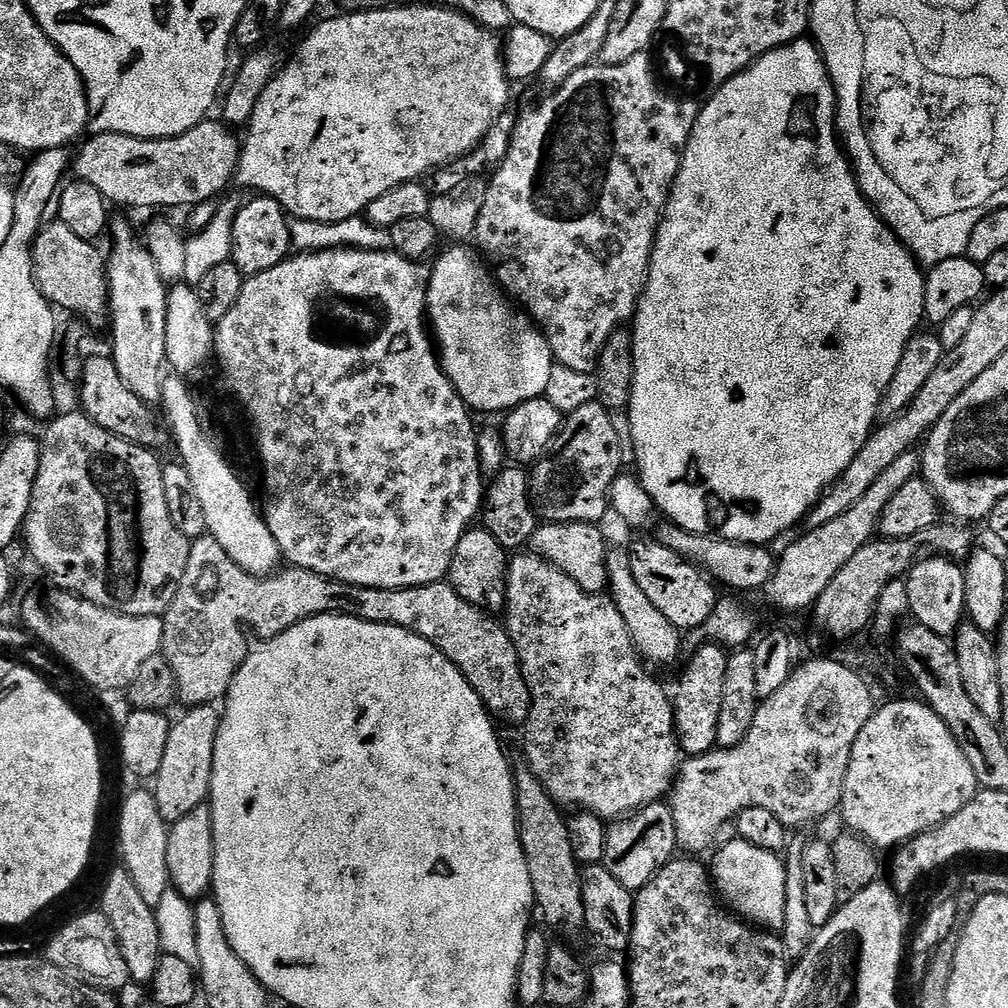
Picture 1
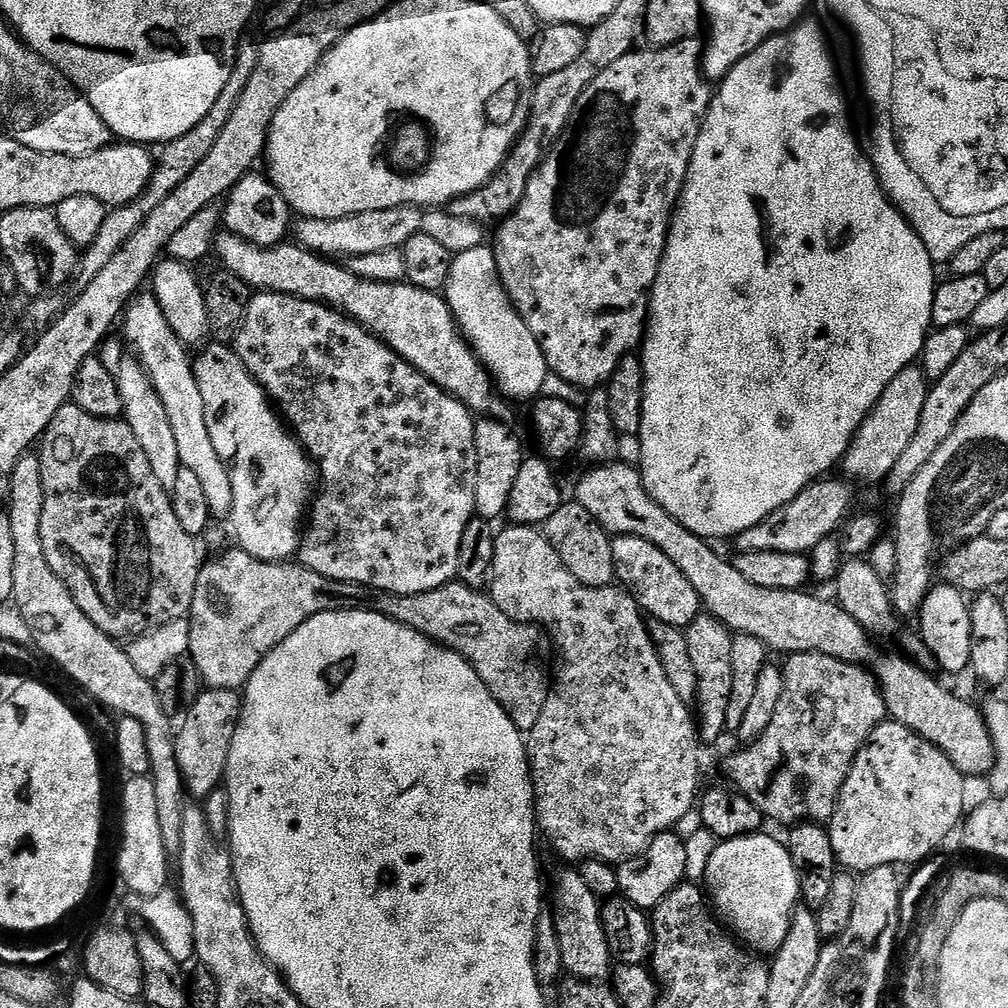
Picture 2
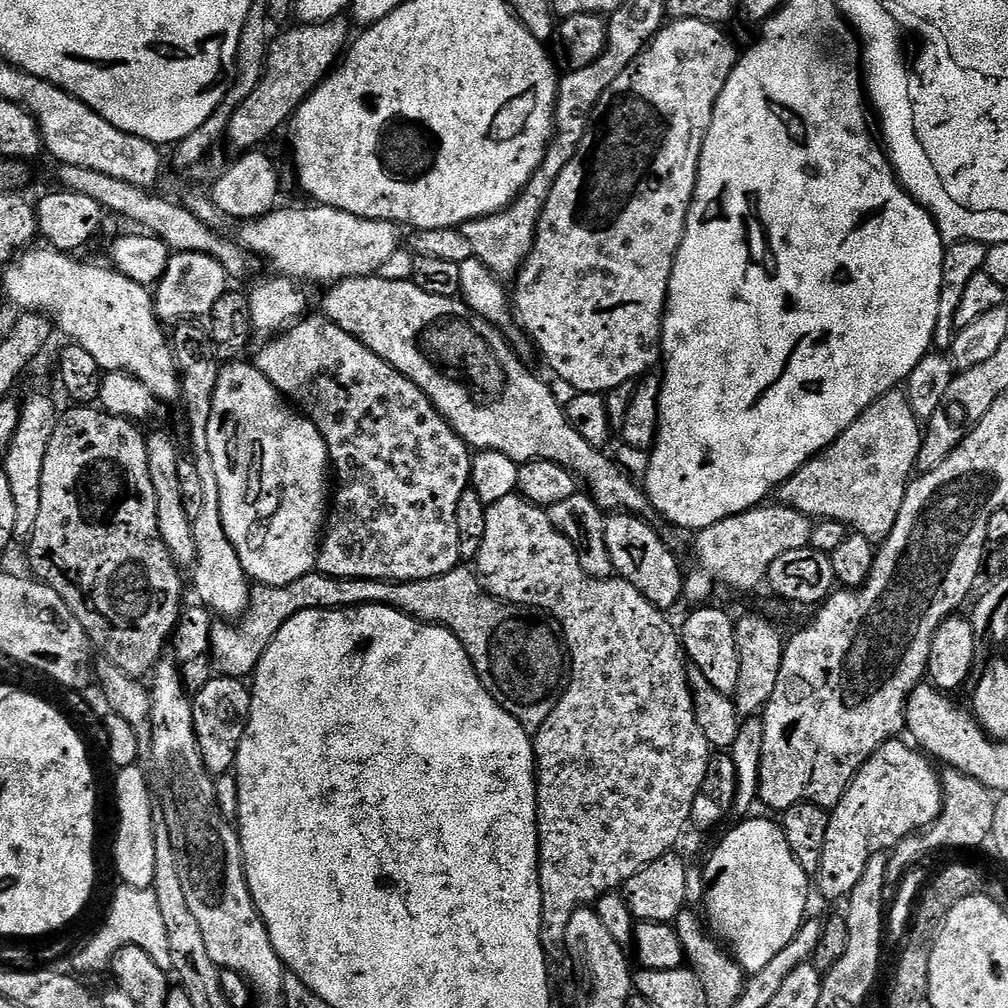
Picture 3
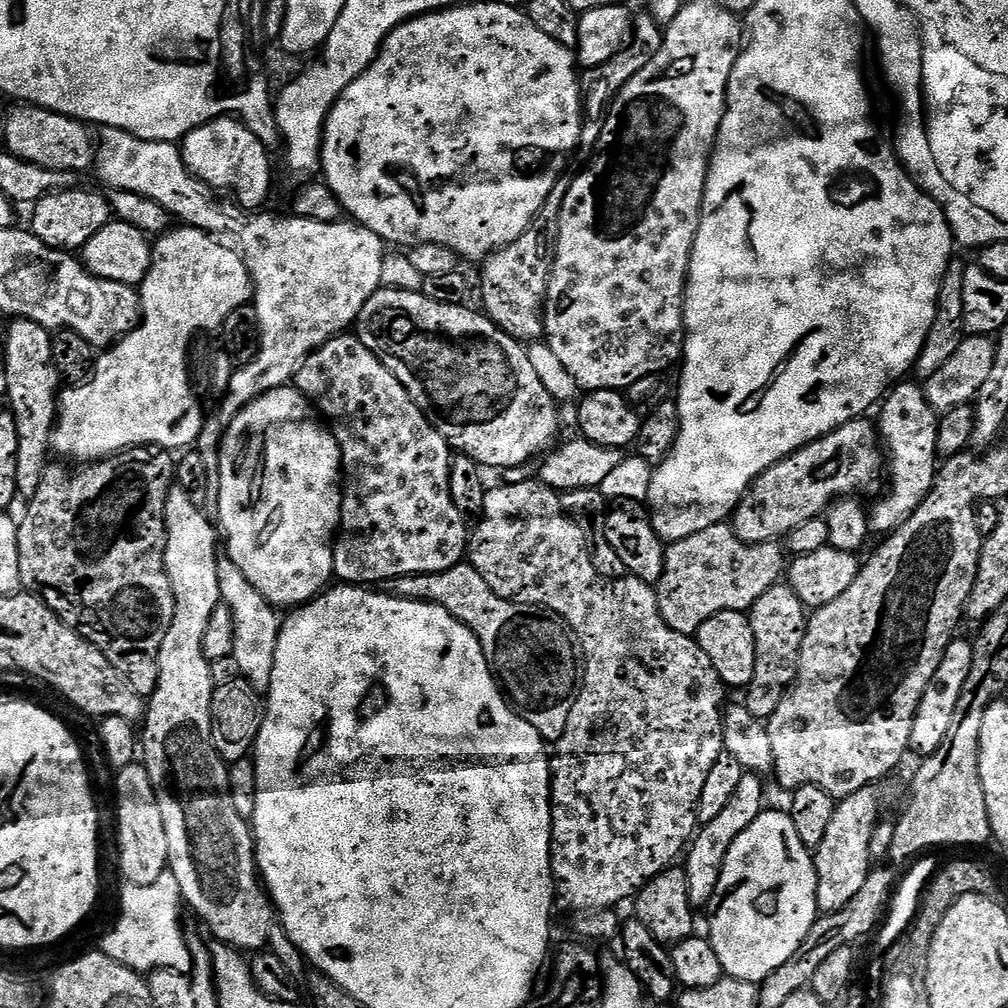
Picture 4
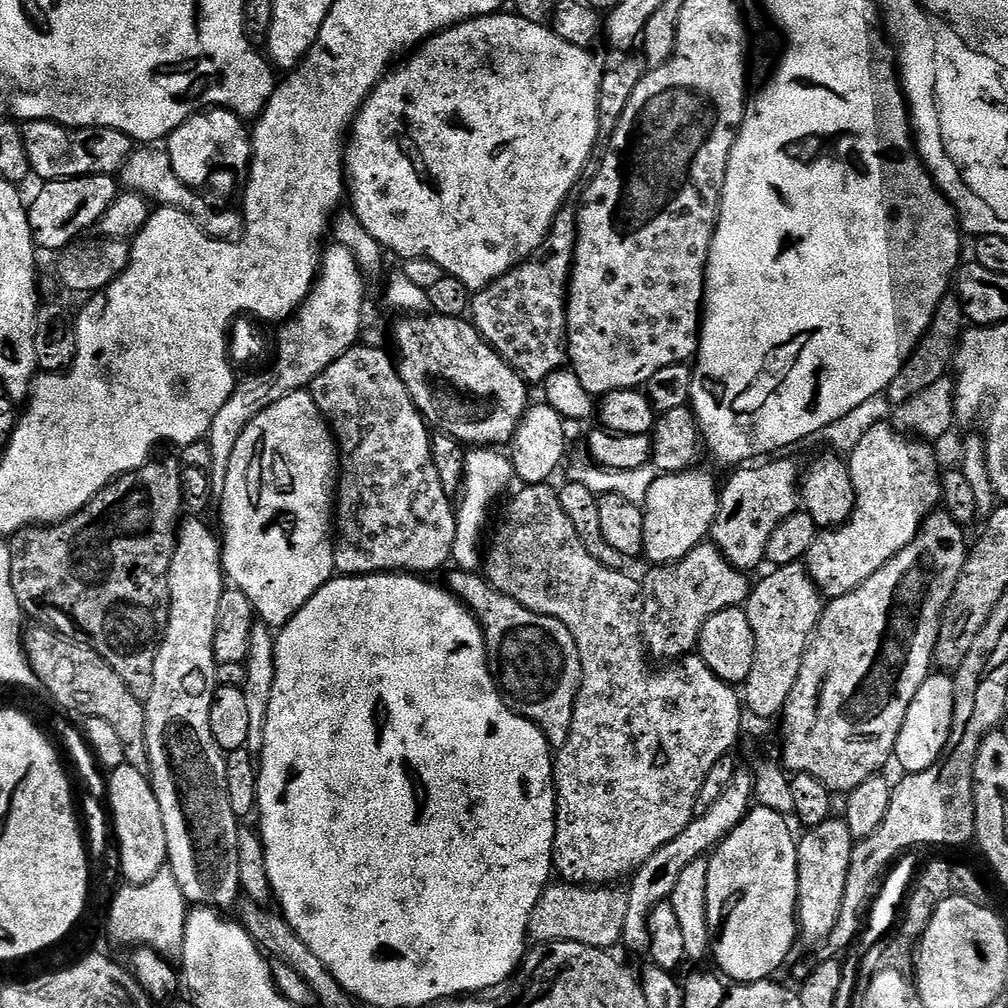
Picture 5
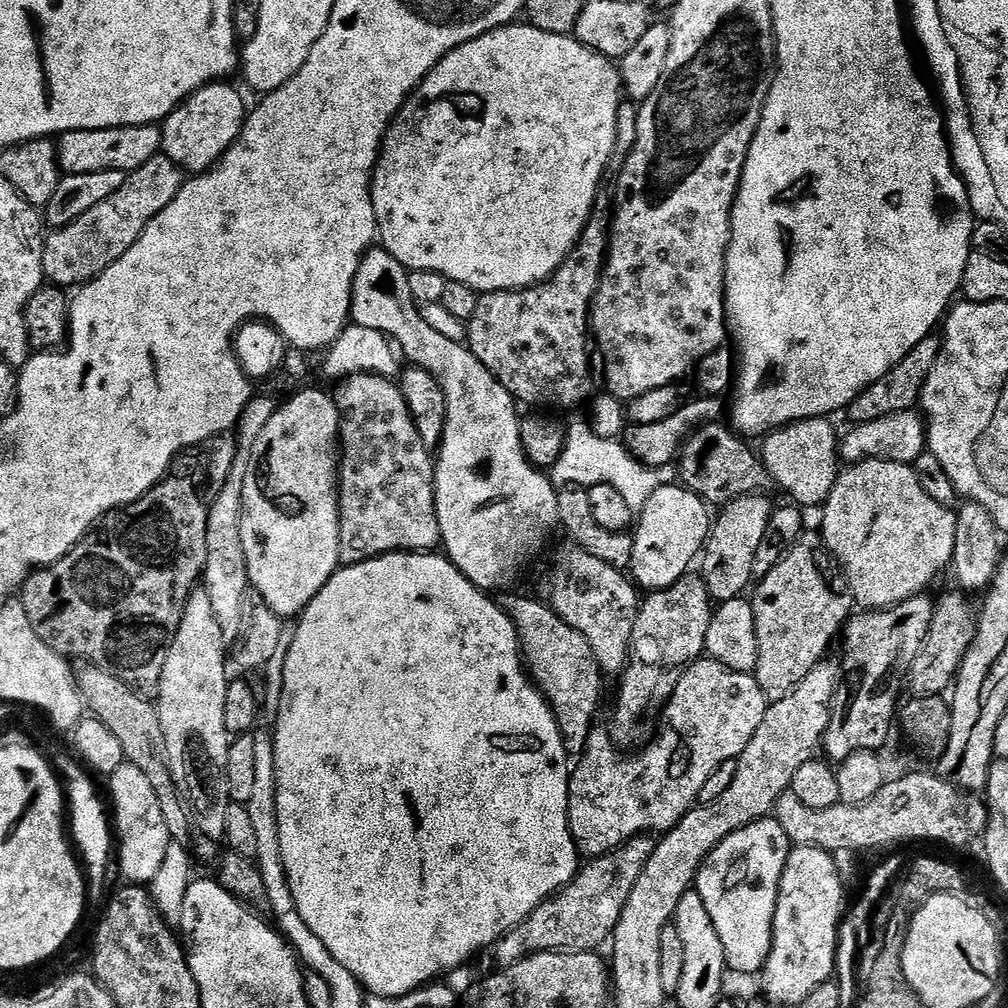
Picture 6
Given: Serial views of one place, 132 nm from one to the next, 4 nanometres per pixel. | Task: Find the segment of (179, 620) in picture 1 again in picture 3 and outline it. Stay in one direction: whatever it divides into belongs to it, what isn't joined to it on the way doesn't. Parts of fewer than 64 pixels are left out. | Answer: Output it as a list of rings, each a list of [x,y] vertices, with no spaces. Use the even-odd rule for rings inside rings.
[[[468,566],[451,568],[446,574],[429,580],[347,580],[324,576],[319,570],[306,573],[298,582],[290,582],[286,587],[256,586],[251,589],[251,604],[239,623],[216,622],[212,626],[212,647],[210,657],[215,671],[221,676],[248,678],[253,675],[270,642],[286,626],[294,614],[311,608],[357,608],[363,604],[381,604],[390,606],[402,614],[421,620],[424,624],[439,624],[450,630],[466,650],[482,686],[516,719],[530,734],[535,734],[550,718],[558,706],[562,694],[568,688],[572,678],[572,666],[568,645],[564,643],[564,632],[560,623],[552,616],[534,608],[525,608],[519,604],[501,603],[490,595],[481,584],[479,576]]]

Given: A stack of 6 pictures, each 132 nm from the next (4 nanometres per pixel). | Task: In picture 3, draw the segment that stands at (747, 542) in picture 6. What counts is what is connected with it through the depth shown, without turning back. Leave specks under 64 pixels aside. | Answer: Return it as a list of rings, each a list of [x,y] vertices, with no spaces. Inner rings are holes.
[[[904,390],[882,394],[861,416],[838,437],[830,447],[813,460],[807,460],[796,473],[778,489],[779,503],[785,508],[798,510],[804,516],[823,520],[836,520],[857,536],[864,536],[873,546],[884,543],[898,522],[898,513],[906,498],[906,490],[917,471],[916,463],[924,441],[922,421],[914,414]]]

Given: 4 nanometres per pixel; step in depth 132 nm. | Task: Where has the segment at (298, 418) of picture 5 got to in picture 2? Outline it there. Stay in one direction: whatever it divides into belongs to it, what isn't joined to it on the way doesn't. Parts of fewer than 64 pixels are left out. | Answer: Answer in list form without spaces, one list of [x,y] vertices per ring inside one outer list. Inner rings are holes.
[[[227,343],[212,344],[200,357],[195,357],[192,369],[202,394],[202,410],[206,410],[206,430],[214,451],[230,474],[232,510],[230,521],[236,531],[239,551],[259,560],[279,560],[288,562],[297,555],[302,535],[302,525],[314,496],[314,465],[308,459],[300,441],[282,423],[277,409],[270,403],[259,382],[246,370],[238,354]]]

